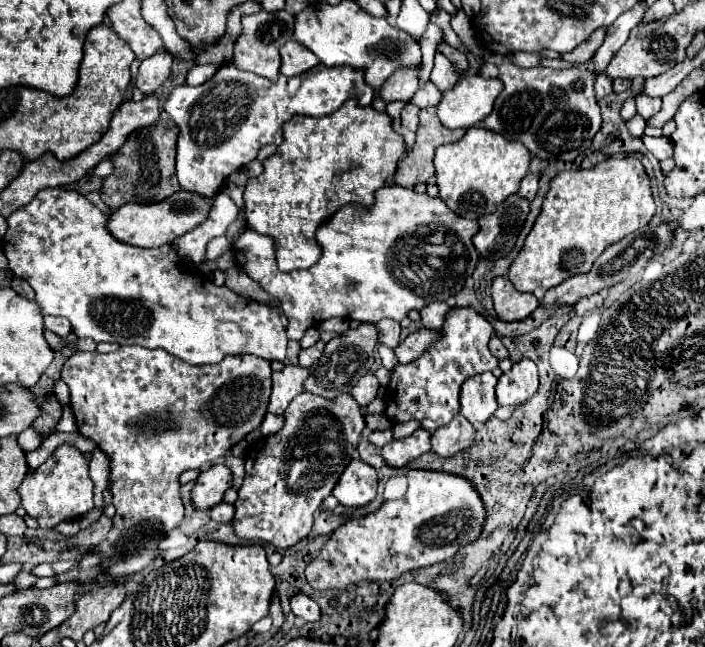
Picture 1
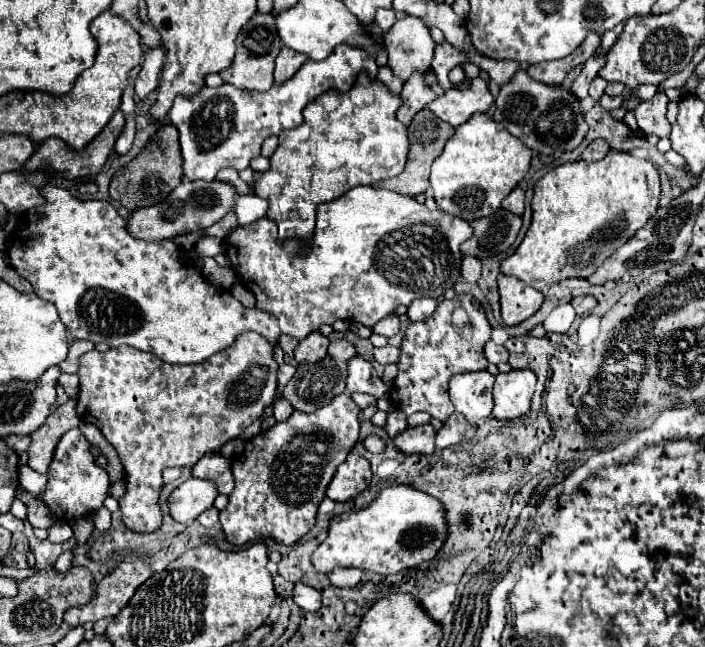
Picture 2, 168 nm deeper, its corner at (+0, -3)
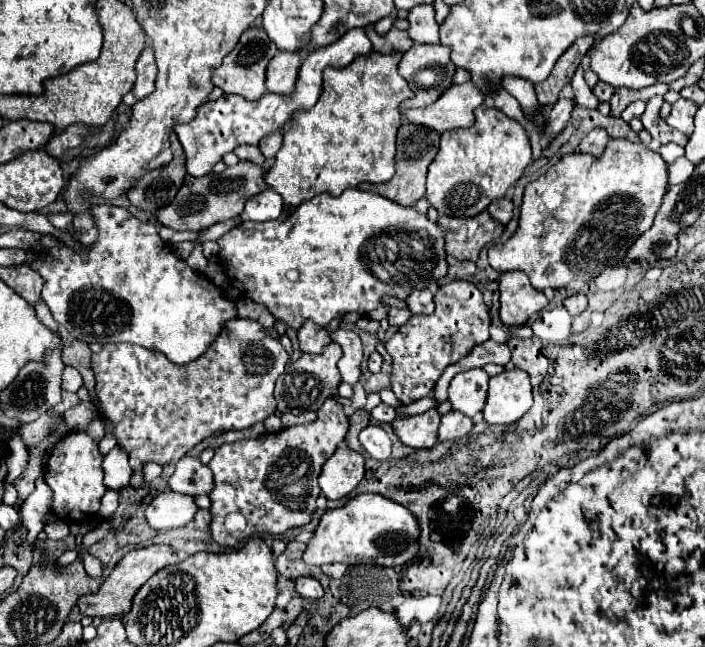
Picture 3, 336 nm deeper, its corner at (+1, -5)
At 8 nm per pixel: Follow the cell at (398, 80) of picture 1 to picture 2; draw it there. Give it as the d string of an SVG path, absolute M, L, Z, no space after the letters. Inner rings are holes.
M415 16L397 20L385 34L389 68L397 78L407 82L415 72L427 72L435 54L429 28Z

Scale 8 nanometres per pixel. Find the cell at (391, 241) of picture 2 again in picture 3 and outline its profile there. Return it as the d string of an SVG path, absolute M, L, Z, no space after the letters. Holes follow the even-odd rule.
M346 188L340 196L318 194L316 198L298 204L294 210L284 210L282 216L280 216L278 226L276 226L276 220L270 220L270 222L240 222L238 226L228 230L218 240L218 246L220 246L218 260L220 260L222 268L224 268L224 274L228 270L228 280L232 282L232 286L238 288L240 292L244 292L246 298L264 304L274 314L276 320L284 320L294 330L298 330L306 318L312 318L318 326L328 326L328 322L332 318L336 318L340 312L358 312L360 316L366 316L374 308L380 308L380 298L382 296L392 294L392 296L398 296L400 300L406 300L412 290L428 288L430 284L438 284L438 280L444 278L446 272L448 272L444 236L442 236L442 228L438 224L432 224L428 220L428 216L420 214L414 206L400 206L396 202L390 202L384 196L378 196L378 194L372 194L372 192L362 192L358 188Z

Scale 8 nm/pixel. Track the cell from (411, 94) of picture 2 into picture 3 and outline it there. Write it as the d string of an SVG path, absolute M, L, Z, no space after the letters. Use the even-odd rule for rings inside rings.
M414 44L400 60L400 74L408 80L414 98L402 104L402 110L432 104L446 88L452 86L456 72L450 50L442 44Z

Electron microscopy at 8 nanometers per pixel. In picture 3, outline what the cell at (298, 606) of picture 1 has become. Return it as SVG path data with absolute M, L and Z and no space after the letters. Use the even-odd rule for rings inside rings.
M300 576L296 580L296 590L306 600L318 600L318 598L324 596L324 590L322 590L320 582L316 578L312 578L312 576Z

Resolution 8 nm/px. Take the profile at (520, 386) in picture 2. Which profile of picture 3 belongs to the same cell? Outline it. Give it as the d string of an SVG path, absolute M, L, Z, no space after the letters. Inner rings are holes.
M510 370L490 378L482 416L488 424L512 424L532 406L532 386L524 370Z

